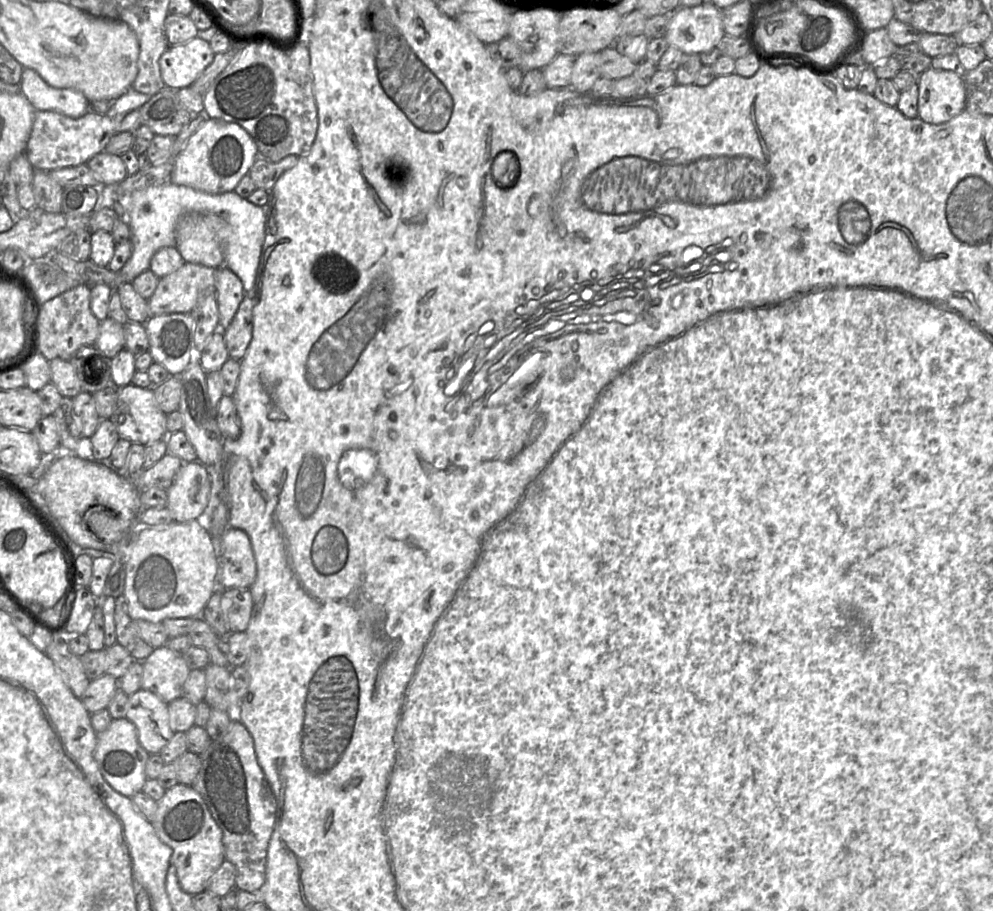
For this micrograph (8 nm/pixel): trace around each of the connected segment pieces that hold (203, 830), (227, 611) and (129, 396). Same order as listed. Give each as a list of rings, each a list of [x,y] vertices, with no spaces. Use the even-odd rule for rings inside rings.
[[[178,783],[167,789],[157,803],[158,809],[151,823],[159,838],[173,849],[172,864],[181,888],[191,895],[208,890],[210,878],[226,859],[222,829],[193,785]]]
[[[249,589],[222,590],[222,609],[230,632],[245,632],[251,617],[253,599]]]
[[[132,383],[118,387],[116,408],[111,416],[120,438],[144,446],[166,439],[166,414],[159,408],[152,388],[140,388]]]

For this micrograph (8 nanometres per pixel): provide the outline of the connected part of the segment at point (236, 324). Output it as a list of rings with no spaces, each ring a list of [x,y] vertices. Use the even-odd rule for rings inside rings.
[[[244,296],[230,325],[224,330],[223,336],[229,356],[241,361],[252,340],[253,331],[253,299]]]

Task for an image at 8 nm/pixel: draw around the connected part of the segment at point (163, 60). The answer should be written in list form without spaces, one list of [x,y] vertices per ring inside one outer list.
[[[199,37],[169,46],[159,60],[165,86],[174,90],[190,87],[214,56],[210,43]]]

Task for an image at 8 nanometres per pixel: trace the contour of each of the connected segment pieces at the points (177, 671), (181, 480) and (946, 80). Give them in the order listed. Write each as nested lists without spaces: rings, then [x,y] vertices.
[[[167,646],[154,648],[142,667],[142,689],[151,691],[167,704],[182,697],[190,669],[181,653]]]
[[[196,461],[183,463],[173,484],[167,490],[167,508],[174,521],[202,519],[212,494],[209,467]]]
[[[929,67],[918,76],[918,117],[926,123],[942,124],[966,107],[964,78],[951,70]]]

